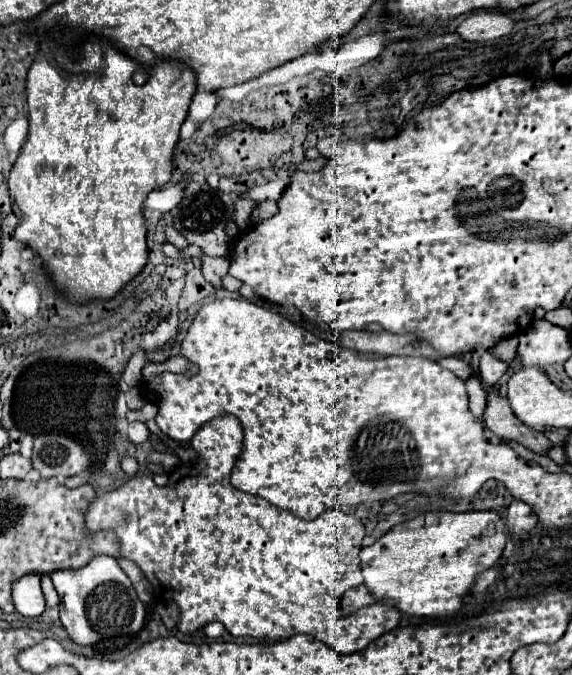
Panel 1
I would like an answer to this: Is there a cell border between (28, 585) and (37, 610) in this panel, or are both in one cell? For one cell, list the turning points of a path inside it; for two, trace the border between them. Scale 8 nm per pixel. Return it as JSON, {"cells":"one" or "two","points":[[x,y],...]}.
{"cells":"one","points":[[29,598]]}

